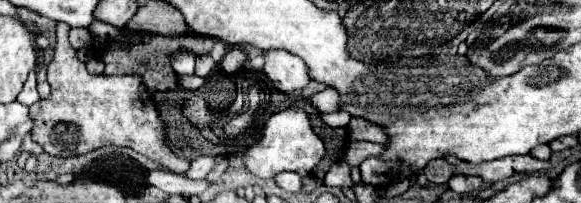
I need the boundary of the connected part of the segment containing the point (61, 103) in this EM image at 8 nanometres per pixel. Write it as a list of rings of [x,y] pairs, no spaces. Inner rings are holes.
[[[64,22],[56,24],[56,44],[54,44],[54,60],[48,64],[48,84],[52,86],[52,94],[46,100],[38,100],[30,106],[30,116],[34,118],[32,138],[42,144],[44,152],[52,156],[80,156],[90,150],[96,150],[100,146],[128,146],[140,154],[144,154],[150,160],[160,162],[166,170],[184,174],[190,168],[190,162],[184,158],[178,158],[164,142],[164,124],[158,118],[158,112],[154,108],[152,96],[148,94],[142,78],[138,74],[126,74],[126,76],[92,76],[88,74],[86,66],[78,60],[76,50],[68,42],[70,26]]]

